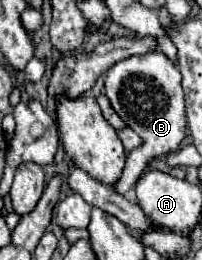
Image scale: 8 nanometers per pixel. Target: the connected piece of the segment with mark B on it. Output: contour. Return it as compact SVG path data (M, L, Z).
M159 51L145 55L133 55L117 61L105 75L105 95L109 97L117 115L143 139L143 145L133 149L127 157L121 177L113 183L117 193L127 193L139 175L145 171L147 163L155 157L165 157L175 151L185 137L185 99L181 89L179 67Z

